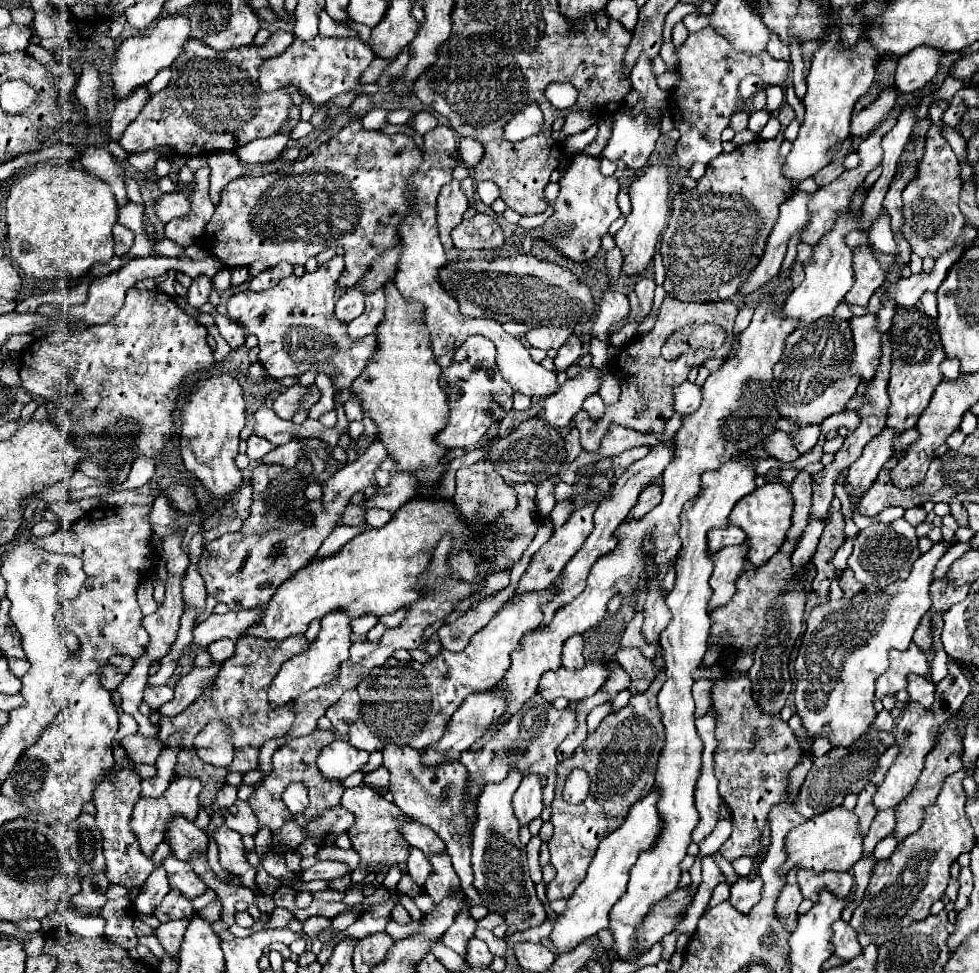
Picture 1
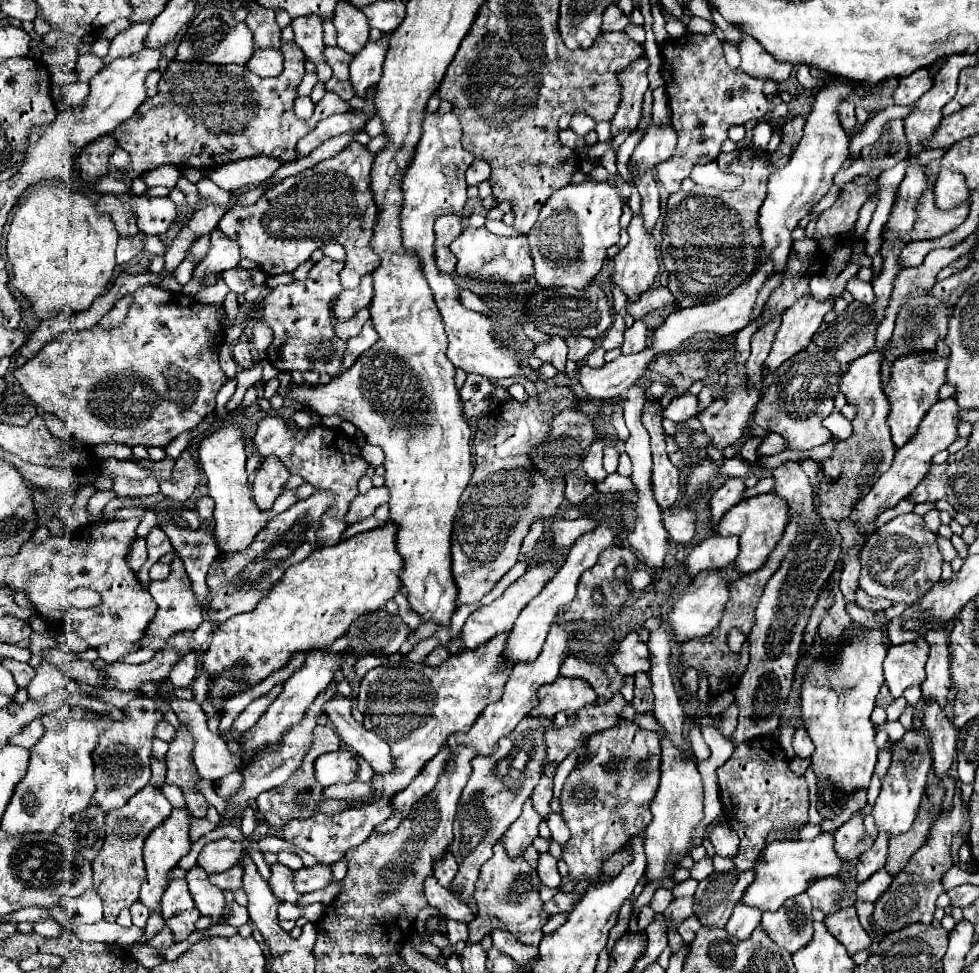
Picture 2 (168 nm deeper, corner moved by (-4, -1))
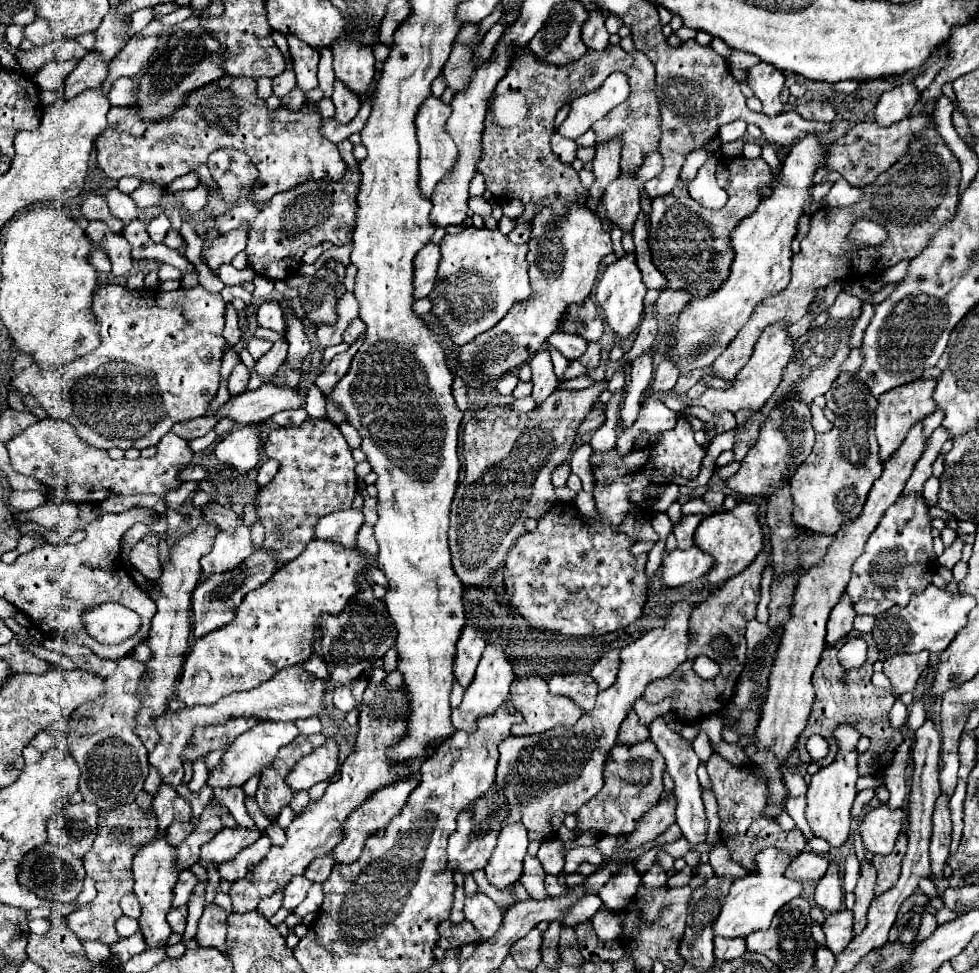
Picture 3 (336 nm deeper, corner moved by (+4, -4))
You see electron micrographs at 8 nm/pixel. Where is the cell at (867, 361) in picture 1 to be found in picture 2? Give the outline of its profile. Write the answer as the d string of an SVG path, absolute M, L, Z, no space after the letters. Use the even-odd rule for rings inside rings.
M869 351L867 355L855 359L849 365L849 371L839 379L839 391L843 393L849 405L857 407L857 413L851 421L853 435L845 441L837 441L833 455L819 461L817 501L819 501L819 515L823 519L831 517L837 523L847 519L853 507L861 501L861 497L869 493L869 487L875 485L877 477L881 477L881 473L885 473L891 467L895 445L891 441L887 427L889 403L883 395L879 365L881 365L881 353Z

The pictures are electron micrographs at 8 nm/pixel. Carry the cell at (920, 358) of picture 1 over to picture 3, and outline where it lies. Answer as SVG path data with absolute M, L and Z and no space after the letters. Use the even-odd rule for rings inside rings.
M915 380L911 384L905 384L905 386L897 386L885 394L879 396L879 404L877 404L877 410L875 410L875 416L877 416L877 422L875 422L875 436L877 436L877 442L879 442L879 456L883 458L883 462L901 446L901 442L905 440L909 428L923 420L929 412L933 412L937 408L935 400L933 400L933 388L935 388L935 380Z

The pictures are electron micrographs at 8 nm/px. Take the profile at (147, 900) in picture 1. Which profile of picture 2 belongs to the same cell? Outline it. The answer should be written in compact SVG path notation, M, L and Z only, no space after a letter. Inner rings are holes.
M151 913L147 925L143 927L143 935L141 935L141 939L139 939L137 943L139 943L139 945L145 945L145 943L147 943L151 937L155 937L163 927L165 927L165 919L163 919L161 915L157 915L157 913Z

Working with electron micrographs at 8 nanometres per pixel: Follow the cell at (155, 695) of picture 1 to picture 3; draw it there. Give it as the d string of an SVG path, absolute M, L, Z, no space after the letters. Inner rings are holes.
M261 720L259 724L255 724L251 730L243 732L241 736L237 736L237 740L233 740L233 744L229 746L229 750L223 754L221 764L209 772L207 784L217 788L229 788L229 786L241 786L245 784L253 774L261 774L263 768L269 768L279 752L279 748L287 746L293 742L293 738L299 734L299 728L295 726L295 722L283 722L283 720Z

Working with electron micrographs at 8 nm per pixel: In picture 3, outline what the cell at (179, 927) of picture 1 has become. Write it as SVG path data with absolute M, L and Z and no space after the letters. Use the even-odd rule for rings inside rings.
M171 908L167 914L167 922L175 934L185 932L185 920L187 920L187 908Z

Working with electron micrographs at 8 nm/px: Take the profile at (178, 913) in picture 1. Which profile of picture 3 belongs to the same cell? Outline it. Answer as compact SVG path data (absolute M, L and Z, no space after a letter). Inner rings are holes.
M183 870L179 874L179 882L177 882L175 890L173 890L173 908L181 908L181 906L187 904L195 884L197 884L197 876L193 876L189 870Z

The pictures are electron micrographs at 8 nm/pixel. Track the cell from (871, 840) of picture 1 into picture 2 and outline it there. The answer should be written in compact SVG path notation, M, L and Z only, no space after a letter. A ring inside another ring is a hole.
M879 833L877 841L857 861L857 883L865 883L873 873L885 867L887 859L887 833Z

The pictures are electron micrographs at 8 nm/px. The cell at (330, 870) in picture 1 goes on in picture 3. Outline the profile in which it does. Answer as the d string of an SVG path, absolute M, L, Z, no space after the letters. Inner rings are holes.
M305 876L293 878L293 880L285 886L285 890L283 890L283 894L285 894L285 898L283 898L283 908L291 910L291 908L299 906L299 904L303 902L303 898L307 896L307 890L309 890L311 886L313 886L313 882L311 882L309 878L305 878Z

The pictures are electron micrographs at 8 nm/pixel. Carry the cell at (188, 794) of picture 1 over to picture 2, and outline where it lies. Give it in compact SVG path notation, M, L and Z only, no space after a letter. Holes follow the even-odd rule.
M173 809L173 815L159 825L147 839L143 847L143 861L147 869L147 877L141 885L141 903L149 907L149 911L161 913L161 897L165 889L169 887L169 871L179 865L179 861L189 853L191 849L191 839L189 839L189 813L187 809Z

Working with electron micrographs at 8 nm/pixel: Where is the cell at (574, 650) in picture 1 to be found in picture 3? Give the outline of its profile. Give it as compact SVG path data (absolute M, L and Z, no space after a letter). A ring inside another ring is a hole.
M553 674L549 676L549 690L553 694L563 694L575 700L585 712L593 710L595 698L597 698L597 682L589 674Z

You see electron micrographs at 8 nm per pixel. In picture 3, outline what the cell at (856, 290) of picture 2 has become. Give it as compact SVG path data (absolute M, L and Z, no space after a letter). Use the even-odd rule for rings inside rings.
M839 292L835 304L827 310L829 318L859 318L861 314L861 300L849 292Z

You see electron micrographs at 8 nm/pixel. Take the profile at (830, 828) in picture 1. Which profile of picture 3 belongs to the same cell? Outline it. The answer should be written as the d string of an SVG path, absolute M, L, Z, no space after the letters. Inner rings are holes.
M779 848L761 850L755 856L755 870L733 882L731 892L725 898L725 904L721 906L721 912L713 924L715 934L735 938L735 936L747 936L749 932L759 930L759 928L769 928L775 912L789 900L799 898L803 892L801 880L791 880L785 876L785 870L791 862L793 858Z

